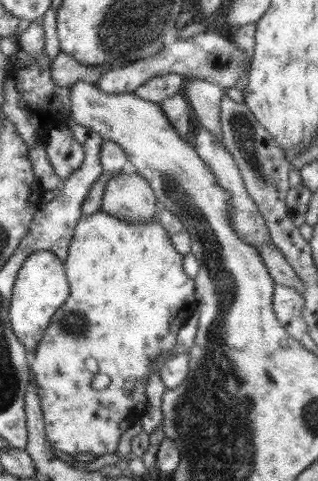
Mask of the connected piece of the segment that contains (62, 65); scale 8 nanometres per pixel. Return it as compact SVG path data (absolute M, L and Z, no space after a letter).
M60 52L51 63L51 80L58 83L61 87L72 86L77 80L83 80L96 85L96 81L109 66L95 65L101 68L99 68L99 71L95 71L95 68L93 68L91 74L89 74L89 66L93 65L83 65L72 55Z

